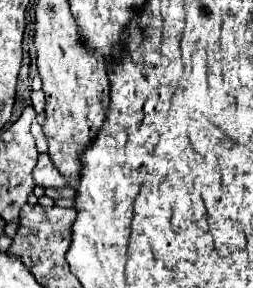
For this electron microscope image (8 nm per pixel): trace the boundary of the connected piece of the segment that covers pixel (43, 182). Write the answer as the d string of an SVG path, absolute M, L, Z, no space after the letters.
M39 154L39 162L33 168L33 178L35 178L37 186L43 186L43 188L63 188L63 186L67 186L65 178L59 174L59 170L53 166L53 162L47 154Z

